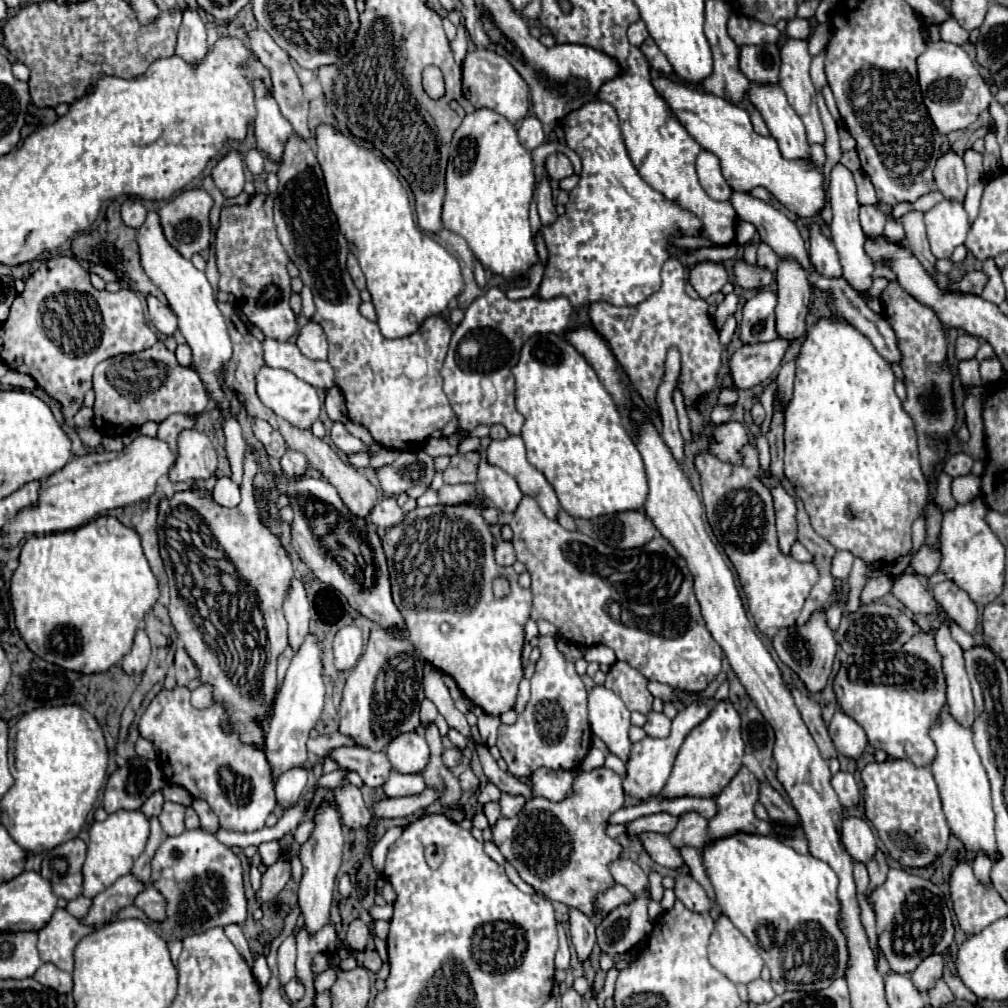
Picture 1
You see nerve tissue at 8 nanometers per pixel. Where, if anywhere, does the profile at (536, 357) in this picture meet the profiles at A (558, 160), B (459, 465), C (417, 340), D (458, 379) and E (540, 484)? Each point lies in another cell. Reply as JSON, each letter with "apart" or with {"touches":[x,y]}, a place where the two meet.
{"A":"apart","B":"apart","C":"apart","D":{"touches":[514,377]},"E":{"touches":[540,471]}}

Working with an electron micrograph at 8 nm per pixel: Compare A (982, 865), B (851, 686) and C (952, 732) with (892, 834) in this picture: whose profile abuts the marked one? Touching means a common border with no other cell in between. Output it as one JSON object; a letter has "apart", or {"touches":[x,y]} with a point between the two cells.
{"A":"apart","B":{"touches":[909,761]},"C":{"touches":[940,800]}}

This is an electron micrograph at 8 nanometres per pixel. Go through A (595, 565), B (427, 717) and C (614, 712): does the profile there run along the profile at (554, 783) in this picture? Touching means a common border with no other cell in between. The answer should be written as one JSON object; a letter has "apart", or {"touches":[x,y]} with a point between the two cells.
{"A":"apart","B":"apart","C":"apart"}

